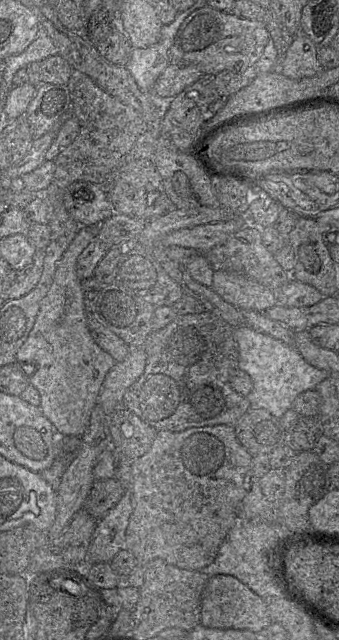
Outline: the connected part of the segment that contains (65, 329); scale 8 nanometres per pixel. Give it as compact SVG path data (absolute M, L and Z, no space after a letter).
M82 226L65 251L51 287L40 303L35 324L16 354L17 362L31 364L31 367L35 369L34 374L30 376L29 384L33 385L40 394L40 408L43 414L54 425L55 431L63 436L81 437L85 433L90 423L91 413L98 404L106 375L116 364L114 358L94 341L88 329L86 299L82 280L76 272L78 257L97 238L98 228L99 226Z

